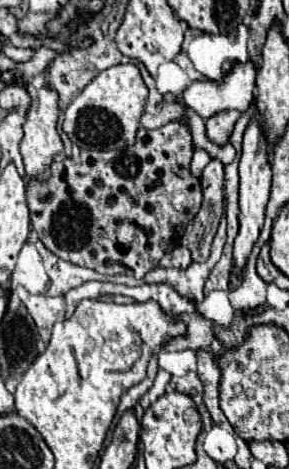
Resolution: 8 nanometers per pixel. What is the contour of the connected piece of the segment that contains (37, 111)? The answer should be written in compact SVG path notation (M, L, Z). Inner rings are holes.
M22 81L22 85L26 87L28 95L32 97L32 105L26 113L26 123L24 123L24 137L20 141L20 153L24 157L24 165L26 165L26 175L28 177L48 177L48 167L52 161L52 155L62 151L62 139L58 135L56 123L58 123L58 93L54 89L50 89L48 85L42 85L40 89L36 89L30 81Z

